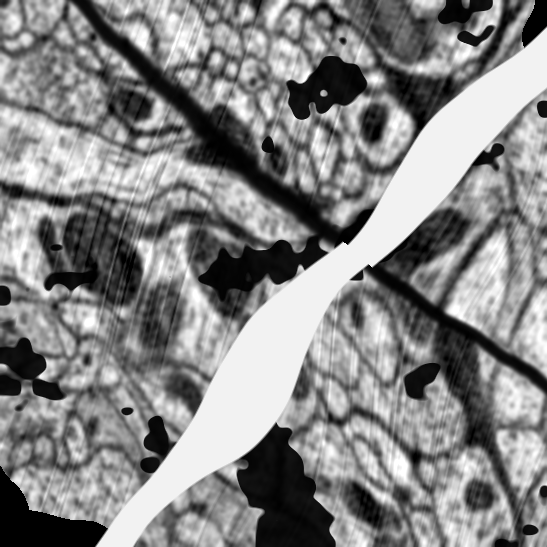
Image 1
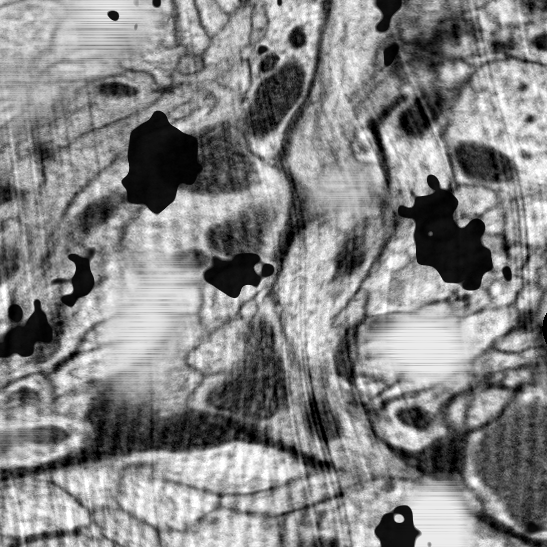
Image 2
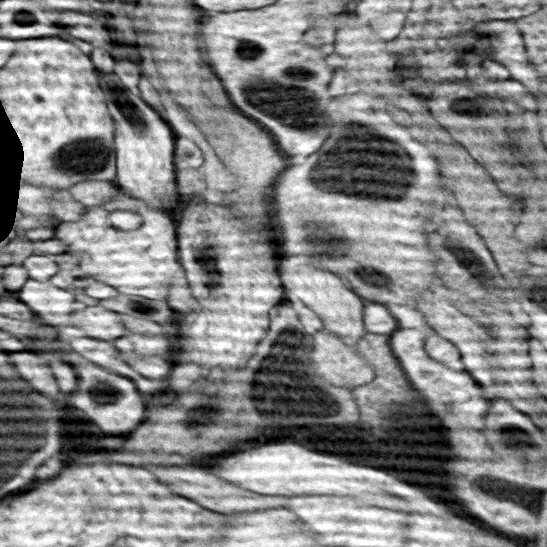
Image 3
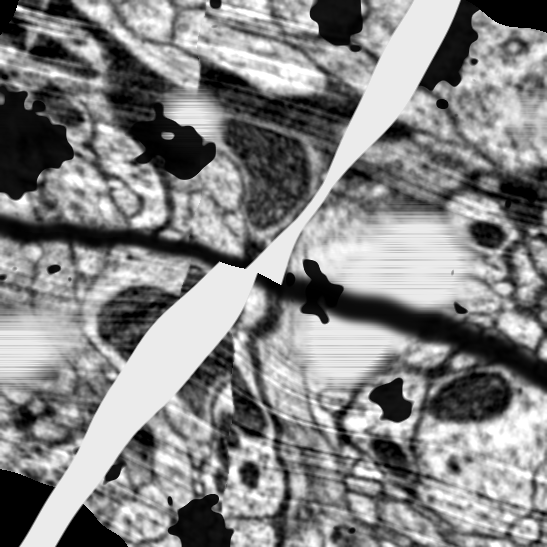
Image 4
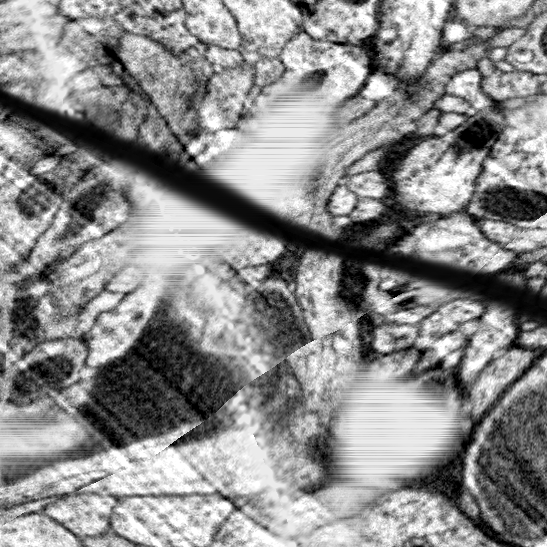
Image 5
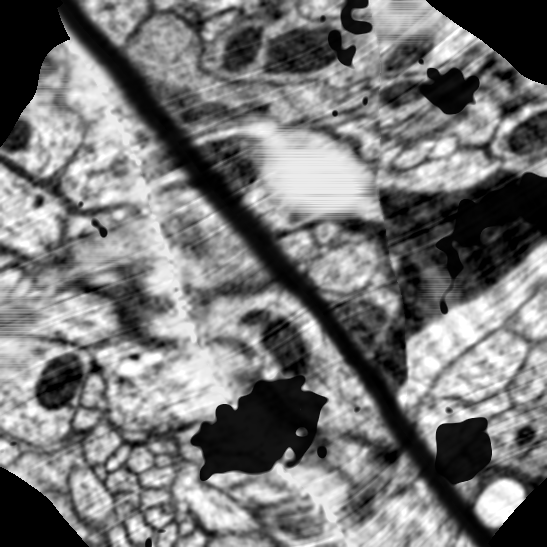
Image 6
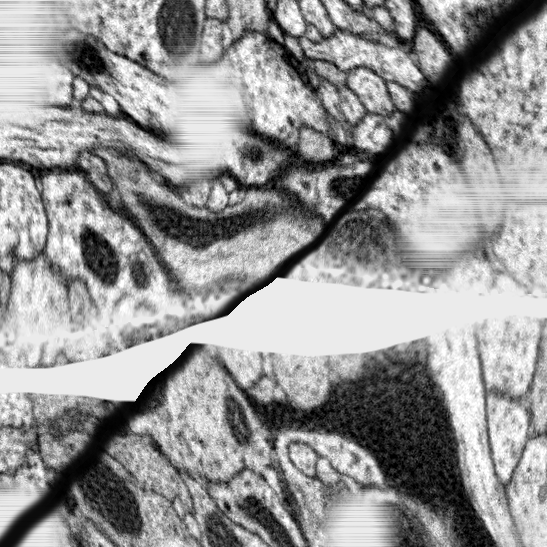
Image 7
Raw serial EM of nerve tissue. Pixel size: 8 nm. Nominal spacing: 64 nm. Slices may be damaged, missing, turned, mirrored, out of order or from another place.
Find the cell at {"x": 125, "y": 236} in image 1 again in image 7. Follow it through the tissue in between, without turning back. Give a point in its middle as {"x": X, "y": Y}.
{"x": 114, "y": 255}

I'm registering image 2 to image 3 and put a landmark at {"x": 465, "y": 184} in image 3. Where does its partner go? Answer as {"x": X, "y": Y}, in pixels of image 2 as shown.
{"x": 103, "y": 150}

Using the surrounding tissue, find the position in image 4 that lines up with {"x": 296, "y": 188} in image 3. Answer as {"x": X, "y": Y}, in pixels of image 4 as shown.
{"x": 252, "y": 308}

